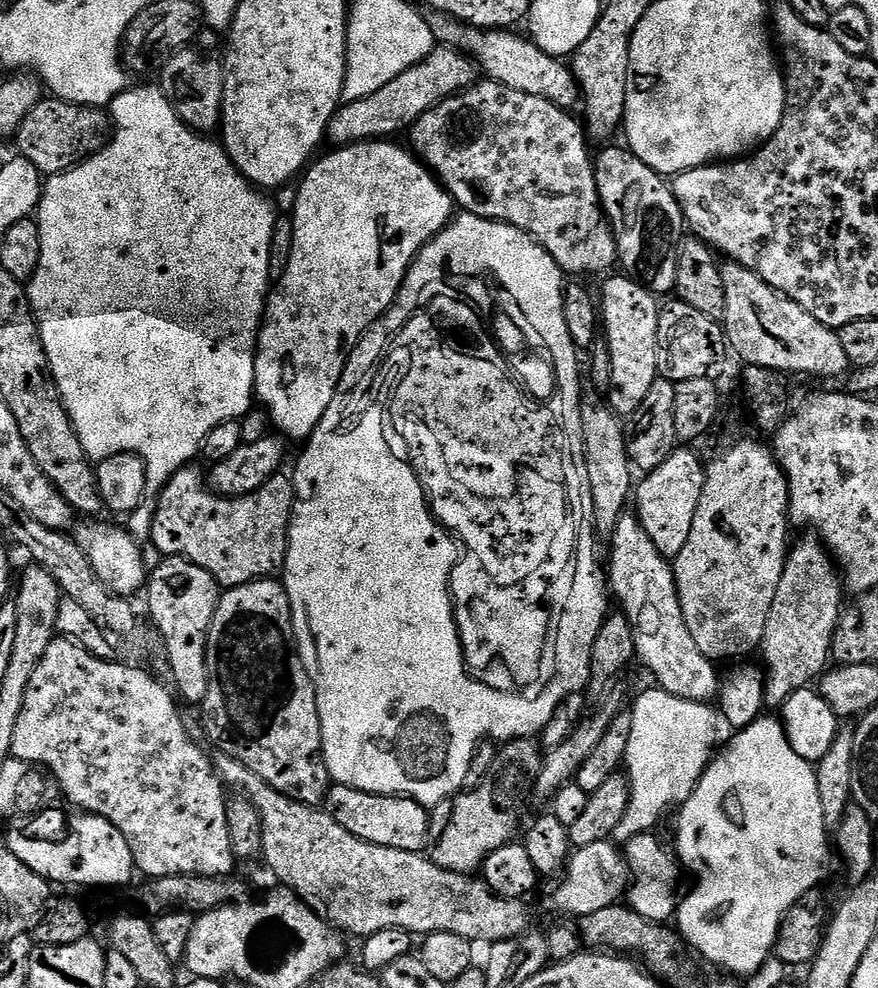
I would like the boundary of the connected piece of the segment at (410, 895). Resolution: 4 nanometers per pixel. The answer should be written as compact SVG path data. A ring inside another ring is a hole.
M220 754L215 757L214 763L216 773L225 785L229 789L236 788L232 790L239 790L247 796L258 810L262 822L262 860L268 863L269 870L280 879L277 881L305 901L323 909L328 923L341 933L363 938L378 934L378 930L397 928L411 932L416 938L441 932L458 934L477 945L491 946L529 931L527 903L524 900L503 900L483 878L446 870L428 859L424 852L394 850L390 846L374 846L374 842L354 838L354 834L350 834L350 830L342 830L342 826L338 826L338 822L334 822L332 815L323 807L291 800L234 758Z

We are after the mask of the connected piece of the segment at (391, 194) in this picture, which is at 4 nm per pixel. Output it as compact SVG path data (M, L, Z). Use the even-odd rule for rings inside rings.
M391 139L367 140L361 144L336 148L329 156L322 157L323 155L321 155L303 173L302 179L299 181L301 184L300 193L296 196L296 209L290 212L293 222L293 246L290 250L290 258L286 270L278 277L274 287L268 293L264 306L264 318L260 326L260 337L256 343L255 399L259 403L261 400L260 404L264 412L267 413L271 427L281 437L287 438L289 441L292 439L304 442L315 433L318 422L322 422L322 414L326 414L326 410L330 410L330 402L334 402L334 394L338 390L342 370L346 366L348 356L356 349L357 342L368 333L368 329L381 316L385 315L396 301L402 282L408 276L408 269L412 267L416 256L444 229L449 220L453 219L454 201L452 195L444 189L444 185L424 167L423 163L407 147L399 148L398 145L392 143L396 142Z

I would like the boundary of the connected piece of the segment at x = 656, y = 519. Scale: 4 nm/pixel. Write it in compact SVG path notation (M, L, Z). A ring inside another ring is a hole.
M688 446L677 447L676 451L662 462L653 472L643 477L644 481L634 488L634 512L639 516L640 524L650 534L650 542L658 546L662 555L675 558L686 546L686 538L690 538L690 526L694 526L694 510L698 510L698 498L702 498L705 465L700 465L698 457Z

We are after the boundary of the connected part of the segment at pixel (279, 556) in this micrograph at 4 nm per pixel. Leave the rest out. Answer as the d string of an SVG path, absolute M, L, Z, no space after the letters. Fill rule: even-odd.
M189 466L178 470L178 474L170 478L154 501L157 510L153 518L152 541L163 557L181 556L183 560L202 566L202 570L209 572L224 590L283 573L288 549L288 527L292 521L292 508L296 505L296 491L291 475L277 474L270 478L270 482L266 482L266 486L254 490L254 494L218 496L209 489L202 472L196 466Z

